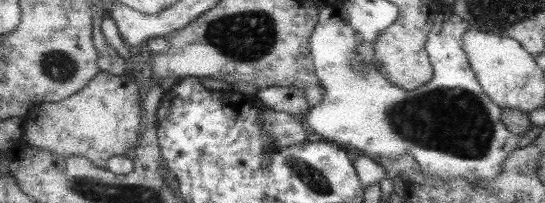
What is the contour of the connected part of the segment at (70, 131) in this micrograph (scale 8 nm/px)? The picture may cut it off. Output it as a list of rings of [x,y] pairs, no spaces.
[[[98,73],[86,88],[60,102],[37,105],[25,118],[23,142],[68,157],[86,157],[100,168],[108,169],[111,158],[134,148],[138,130],[142,130],[141,108],[138,108],[138,85],[130,76]]]

